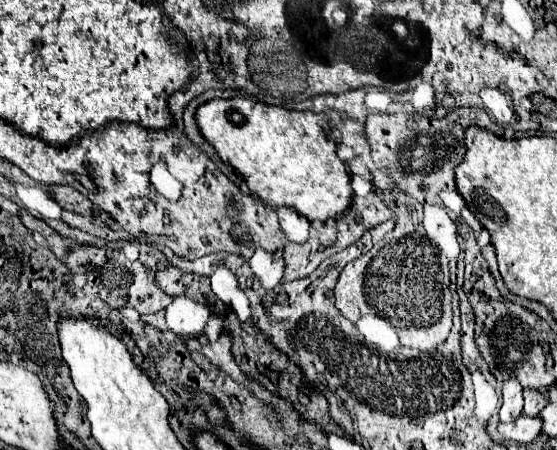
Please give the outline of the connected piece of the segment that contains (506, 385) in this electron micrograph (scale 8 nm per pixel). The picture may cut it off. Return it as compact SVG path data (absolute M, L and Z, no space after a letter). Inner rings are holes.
M515 378L503 382L503 404L499 408L499 422L513 422L523 410L523 388Z

